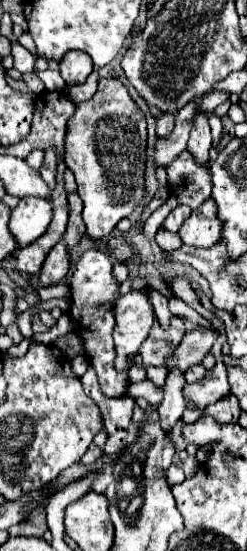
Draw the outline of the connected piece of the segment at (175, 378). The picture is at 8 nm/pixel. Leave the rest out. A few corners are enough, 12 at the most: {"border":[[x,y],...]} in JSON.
{"border":[[170,368],[164,400],[158,404],[168,432],[182,418],[184,372]]}

